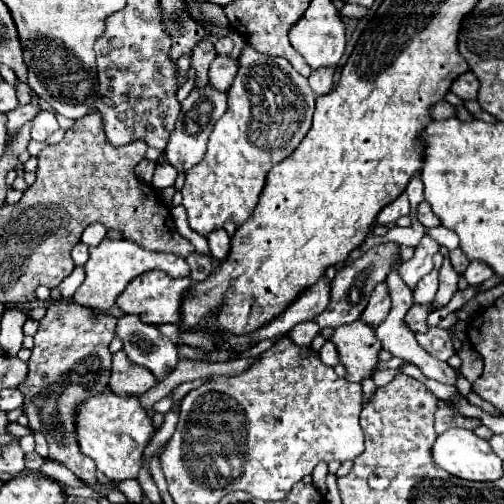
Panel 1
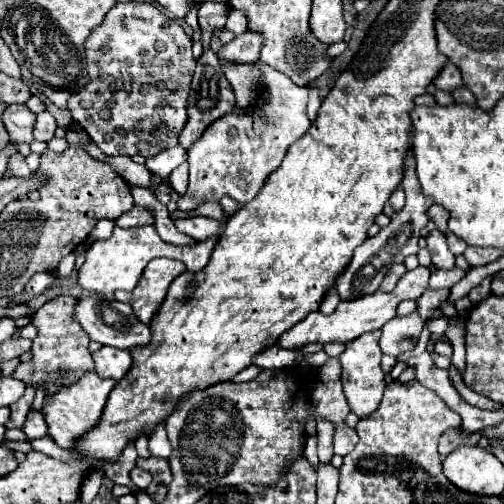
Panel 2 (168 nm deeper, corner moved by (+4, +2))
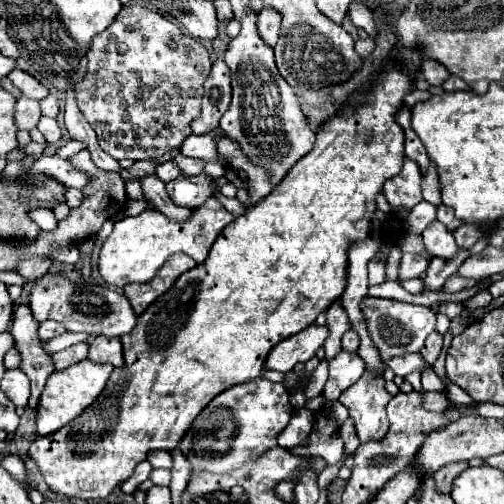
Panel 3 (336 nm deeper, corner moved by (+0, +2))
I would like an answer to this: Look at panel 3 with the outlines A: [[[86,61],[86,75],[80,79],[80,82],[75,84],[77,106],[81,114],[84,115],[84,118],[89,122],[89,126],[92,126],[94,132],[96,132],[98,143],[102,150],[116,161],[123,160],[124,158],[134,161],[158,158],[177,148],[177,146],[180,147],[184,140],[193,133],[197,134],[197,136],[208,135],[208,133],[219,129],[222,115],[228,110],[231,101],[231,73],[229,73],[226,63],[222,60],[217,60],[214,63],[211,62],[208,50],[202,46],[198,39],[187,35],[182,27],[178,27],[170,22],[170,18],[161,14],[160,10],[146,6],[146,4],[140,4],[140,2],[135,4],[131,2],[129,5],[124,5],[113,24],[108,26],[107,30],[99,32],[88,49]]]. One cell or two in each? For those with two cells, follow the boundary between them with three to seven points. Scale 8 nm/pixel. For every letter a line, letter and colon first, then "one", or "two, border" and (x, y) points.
A: two, border (213, 63), (202, 84), (203, 94), (200, 103), (200, 113), (190, 124), (192, 133)

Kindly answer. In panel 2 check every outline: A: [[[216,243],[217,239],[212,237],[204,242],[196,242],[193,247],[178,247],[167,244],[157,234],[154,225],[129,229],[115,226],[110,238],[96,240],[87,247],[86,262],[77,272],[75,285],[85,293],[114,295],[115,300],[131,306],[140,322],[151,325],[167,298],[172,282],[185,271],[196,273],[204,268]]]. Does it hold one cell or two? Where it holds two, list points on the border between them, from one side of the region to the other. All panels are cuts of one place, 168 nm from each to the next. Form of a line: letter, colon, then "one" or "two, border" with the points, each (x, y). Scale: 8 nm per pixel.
A: two, border (186, 270), (178, 259), (158, 256), (143, 268), (134, 287), (112, 294)

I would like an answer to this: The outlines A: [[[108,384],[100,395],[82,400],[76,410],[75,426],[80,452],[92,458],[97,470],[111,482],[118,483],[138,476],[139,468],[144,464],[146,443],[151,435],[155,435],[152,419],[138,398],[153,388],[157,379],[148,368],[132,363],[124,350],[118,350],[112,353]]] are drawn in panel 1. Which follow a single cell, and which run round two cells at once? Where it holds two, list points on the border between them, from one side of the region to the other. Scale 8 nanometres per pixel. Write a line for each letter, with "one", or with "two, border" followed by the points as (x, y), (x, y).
A: two, border (108, 387), (119, 395), (138, 396)

